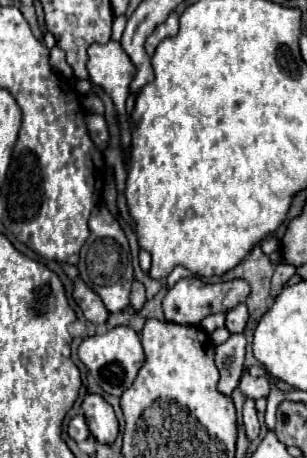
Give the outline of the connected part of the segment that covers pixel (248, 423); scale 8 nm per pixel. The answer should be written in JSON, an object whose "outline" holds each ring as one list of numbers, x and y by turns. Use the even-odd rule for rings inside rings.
{"outline":[[246,399,246,403,244,403,244,427,246,427,246,433,248,433,250,439,258,437,260,423,258,423,258,417,256,417,254,399]]}

